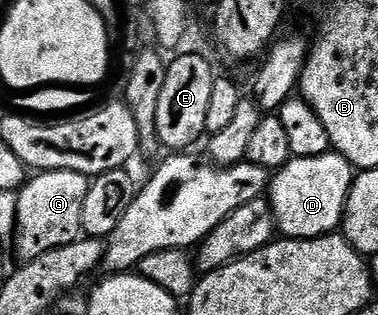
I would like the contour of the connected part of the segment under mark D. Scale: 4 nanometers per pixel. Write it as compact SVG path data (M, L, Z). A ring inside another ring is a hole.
M335 152L309 158L292 157L270 178L270 201L277 231L284 238L320 238L333 233L344 221L353 177L353 166Z

